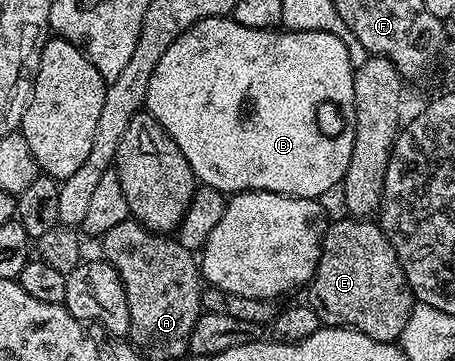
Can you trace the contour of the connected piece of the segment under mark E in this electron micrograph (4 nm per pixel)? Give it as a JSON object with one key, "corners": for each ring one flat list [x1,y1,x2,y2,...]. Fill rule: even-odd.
{"corners":[[343,218,337,224,329,223,324,229,324,241,320,247,320,261,316,267,316,275,312,278,312,283,307,285,306,296,307,303,312,305,312,308,318,314,321,325,330,328,354,328,357,332,366,334,370,338,374,338,383,344,399,341,402,330,406,326,406,318,410,318,414,297,410,286,406,282,406,274,402,270,402,266,398,262,398,254,394,254,394,246,390,246,390,242,386,238,386,234,380,229,379,223,373,222,368,218]]}

